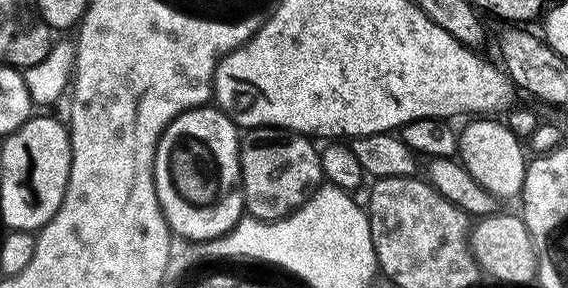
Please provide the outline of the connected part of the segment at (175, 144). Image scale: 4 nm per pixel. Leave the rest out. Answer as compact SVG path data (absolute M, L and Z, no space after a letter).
M209 104L184 111L162 132L154 152L154 188L174 235L207 241L223 237L238 222L245 210L240 151L237 123Z

